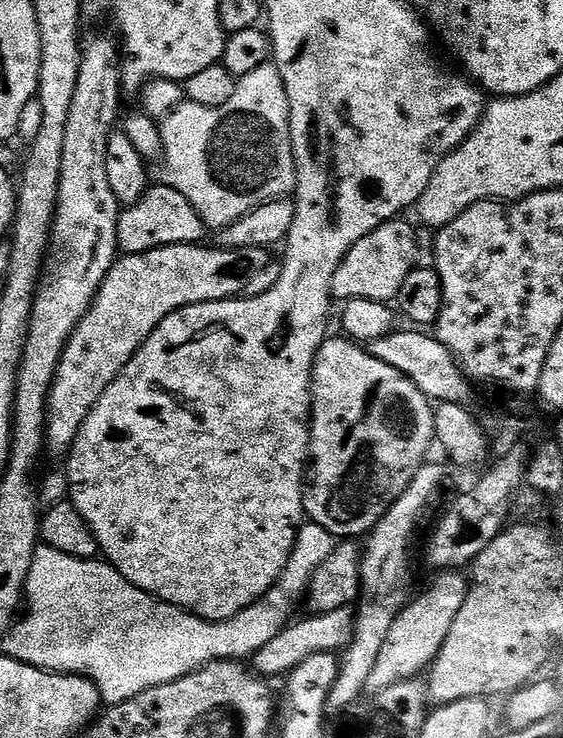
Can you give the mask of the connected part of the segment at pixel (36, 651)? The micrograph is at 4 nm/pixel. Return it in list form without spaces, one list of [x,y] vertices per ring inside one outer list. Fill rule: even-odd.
[[[311,522],[301,524],[294,550],[275,586],[262,599],[234,614],[234,618],[229,620],[203,620],[177,604],[167,604],[157,596],[146,594],[146,590],[138,590],[138,586],[126,582],[126,578],[118,574],[115,566],[103,559],[83,560],[70,554],[62,554],[62,550],[40,546],[34,554],[34,562],[28,575],[26,611],[13,624],[7,636],[3,637],[2,652],[11,660],[29,664],[44,672],[85,676],[98,686],[101,701],[105,705],[121,704],[154,686],[162,686],[196,672],[207,664],[213,664],[215,660],[240,662],[245,658],[252,658],[264,644],[289,625],[296,603],[305,599],[308,584],[314,578],[318,566],[322,566],[322,562],[330,558],[337,543],[337,537],[330,530]]]

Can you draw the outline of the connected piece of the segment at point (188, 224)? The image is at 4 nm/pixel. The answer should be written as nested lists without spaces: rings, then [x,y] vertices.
[[[163,186],[149,187],[147,194],[133,204],[127,205],[120,213],[118,242],[120,252],[133,256],[149,252],[162,246],[175,244],[199,244],[205,238],[206,225],[199,213],[178,190]]]

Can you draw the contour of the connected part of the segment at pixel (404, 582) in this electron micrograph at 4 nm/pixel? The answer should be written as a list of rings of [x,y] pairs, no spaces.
[[[431,462],[421,464],[418,471],[414,474],[410,486],[406,486],[406,490],[402,490],[400,497],[389,506],[386,514],[382,514],[382,518],[373,526],[372,531],[367,533],[366,541],[368,540],[368,545],[366,543],[363,545],[360,558],[361,593],[359,601],[354,608],[356,625],[354,626],[352,640],[349,641],[347,647],[343,649],[342,655],[339,657],[340,669],[338,670],[338,678],[334,678],[334,686],[328,695],[329,713],[343,713],[349,706],[355,704],[360,699],[368,685],[370,673],[374,670],[374,662],[378,658],[378,653],[382,650],[383,643],[386,642],[386,633],[390,631],[390,626],[394,623],[394,618],[398,618],[400,611],[408,605],[410,593],[413,591],[412,564],[408,561],[408,551],[412,548],[412,535],[415,534],[416,527],[420,524],[420,515],[423,514],[424,507],[431,502],[432,495],[439,490],[440,483],[443,480],[444,472],[438,465],[431,464]]]

